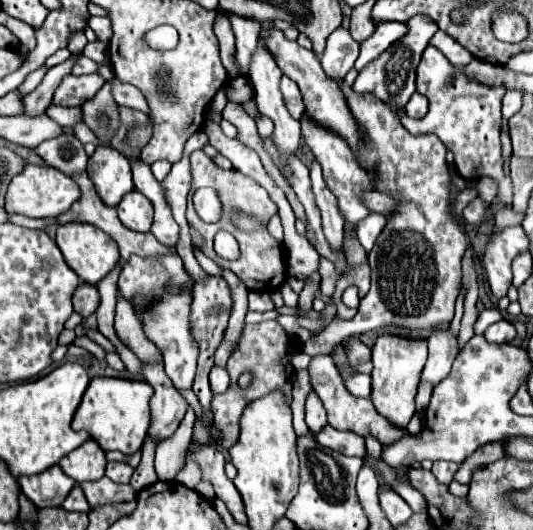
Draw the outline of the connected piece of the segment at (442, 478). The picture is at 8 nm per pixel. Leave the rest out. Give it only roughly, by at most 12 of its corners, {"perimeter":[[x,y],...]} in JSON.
{"perimeter":[[434,461],[432,473],[444,485],[450,485],[458,463]]}

